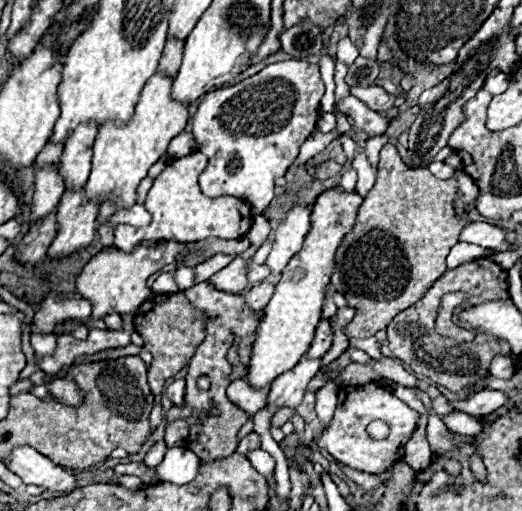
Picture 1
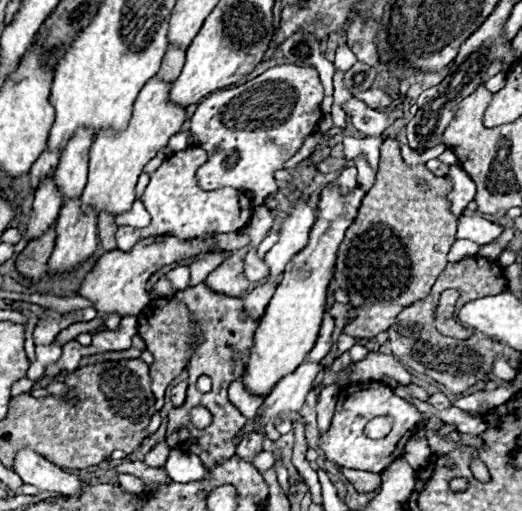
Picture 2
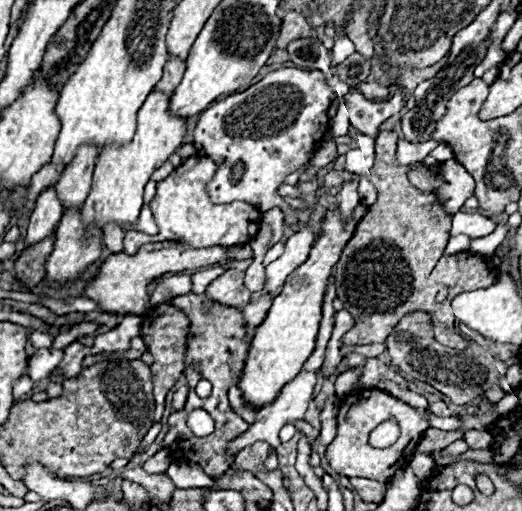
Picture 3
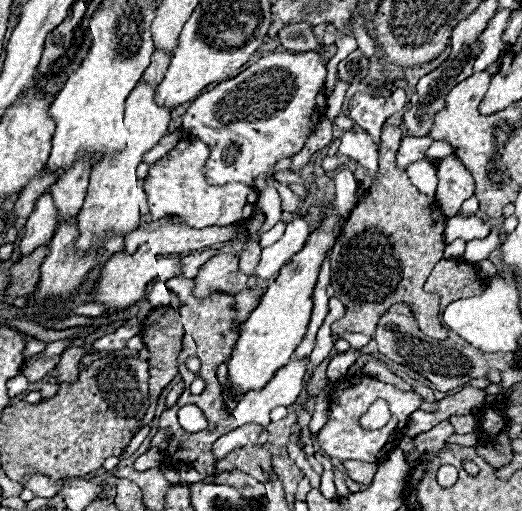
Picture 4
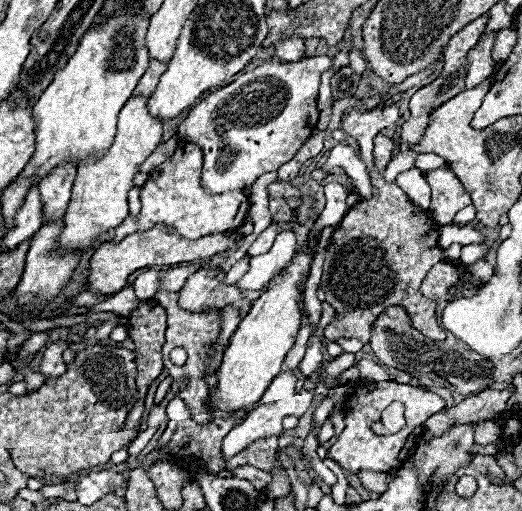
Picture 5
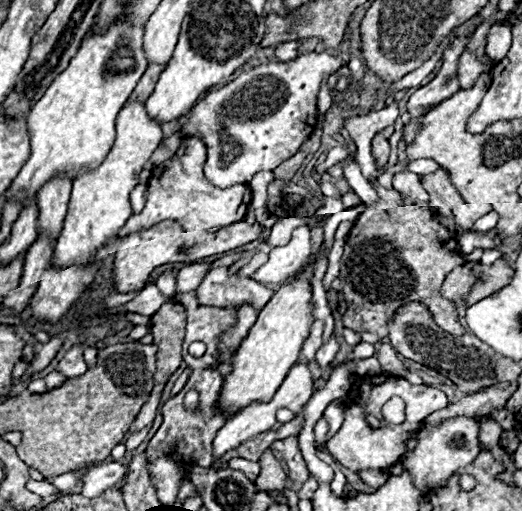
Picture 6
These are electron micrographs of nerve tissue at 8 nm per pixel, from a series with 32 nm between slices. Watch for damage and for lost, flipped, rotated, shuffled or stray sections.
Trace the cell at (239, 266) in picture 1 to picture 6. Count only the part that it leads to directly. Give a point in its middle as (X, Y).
(218, 289)

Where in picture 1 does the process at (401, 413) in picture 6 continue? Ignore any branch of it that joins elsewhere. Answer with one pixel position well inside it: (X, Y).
(378, 430)

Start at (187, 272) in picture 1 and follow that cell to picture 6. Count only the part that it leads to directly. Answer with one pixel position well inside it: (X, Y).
(167, 284)

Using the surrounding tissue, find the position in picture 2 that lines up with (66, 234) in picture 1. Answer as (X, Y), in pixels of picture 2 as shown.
(68, 241)

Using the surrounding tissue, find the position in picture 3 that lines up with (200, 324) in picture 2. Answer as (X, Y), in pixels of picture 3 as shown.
(203, 329)

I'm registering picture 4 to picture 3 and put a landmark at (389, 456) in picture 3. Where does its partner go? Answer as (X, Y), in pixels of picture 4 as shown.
(379, 438)

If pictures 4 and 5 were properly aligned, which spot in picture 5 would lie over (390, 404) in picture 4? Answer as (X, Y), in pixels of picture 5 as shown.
(406, 409)

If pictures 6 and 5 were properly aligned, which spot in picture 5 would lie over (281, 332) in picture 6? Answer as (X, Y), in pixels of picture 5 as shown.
(263, 342)

